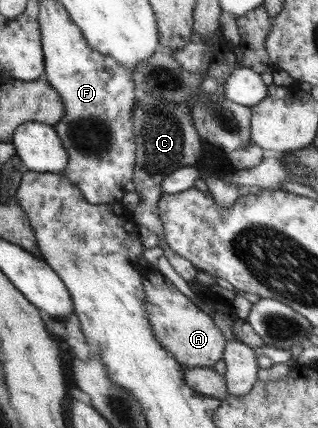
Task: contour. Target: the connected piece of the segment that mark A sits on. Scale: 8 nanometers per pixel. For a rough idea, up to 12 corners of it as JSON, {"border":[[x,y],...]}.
{"border":[[143,273],[146,312],[163,349],[213,368],[228,343],[162,273]]}

